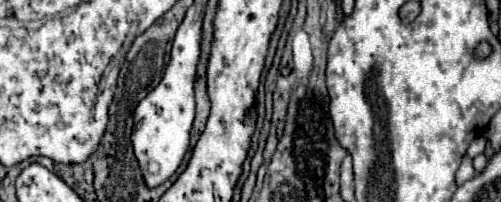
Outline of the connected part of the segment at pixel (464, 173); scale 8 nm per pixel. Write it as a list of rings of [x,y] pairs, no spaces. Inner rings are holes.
[[[465,155],[465,157],[463,157],[463,163],[461,163],[459,171],[457,171],[457,185],[465,183],[465,181],[469,181],[469,179],[473,179],[473,177],[475,177],[475,169],[473,169],[473,159],[471,159],[469,155]]]

